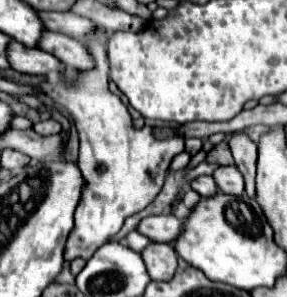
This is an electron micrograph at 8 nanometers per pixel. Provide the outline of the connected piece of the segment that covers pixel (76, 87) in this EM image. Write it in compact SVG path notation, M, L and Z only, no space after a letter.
M97 28L95 32L91 32L85 38L85 46L89 50L89 54L95 60L95 66L91 70L85 72L75 72L73 78L67 78L65 74L61 74L59 82L51 84L51 82L43 82L41 90L59 106L63 106L67 110L67 114L75 120L79 138L81 138L81 148L79 148L79 170L87 182L85 190L83 190L83 198L77 206L75 212L75 228L67 238L65 244L65 252L63 258L65 262L71 262L75 258L85 258L89 260L97 248L101 248L103 244L107 244L123 226L123 220L135 212L141 212L145 206L149 206L155 196L161 192L163 180L167 176L167 170L171 166L171 160L183 152L183 140L181 138L169 138L169 140L155 140L153 130L149 126L143 128L135 128L133 126L133 118L127 110L127 106L121 102L119 96L115 96L109 90L109 62L107 62L107 42L109 42L109 34L103 32L101 28Z

